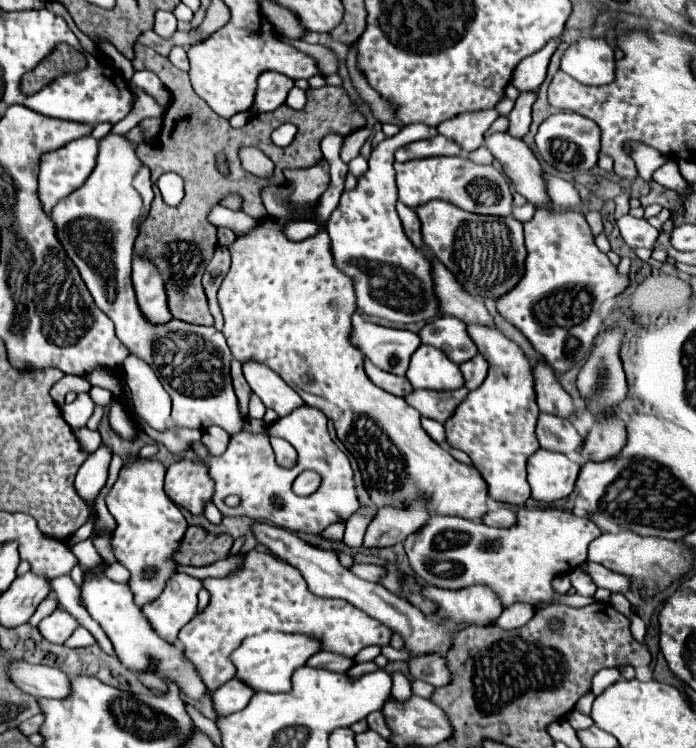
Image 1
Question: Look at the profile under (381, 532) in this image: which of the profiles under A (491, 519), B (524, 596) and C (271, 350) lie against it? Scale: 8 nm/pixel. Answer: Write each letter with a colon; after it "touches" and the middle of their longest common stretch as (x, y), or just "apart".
A: apart
B: touches (415, 530)
C: touches (408, 506)

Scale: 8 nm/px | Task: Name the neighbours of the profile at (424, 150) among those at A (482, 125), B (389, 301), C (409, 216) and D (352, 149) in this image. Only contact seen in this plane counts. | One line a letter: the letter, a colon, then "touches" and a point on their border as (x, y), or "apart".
A: touches (453, 141)
B: touches (411, 142)
C: apart
D: apart

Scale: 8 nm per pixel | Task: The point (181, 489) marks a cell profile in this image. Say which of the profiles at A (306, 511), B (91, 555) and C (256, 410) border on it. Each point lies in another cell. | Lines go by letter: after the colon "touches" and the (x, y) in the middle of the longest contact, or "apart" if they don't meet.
A: touches (210, 478)
B: apart
C: apart

